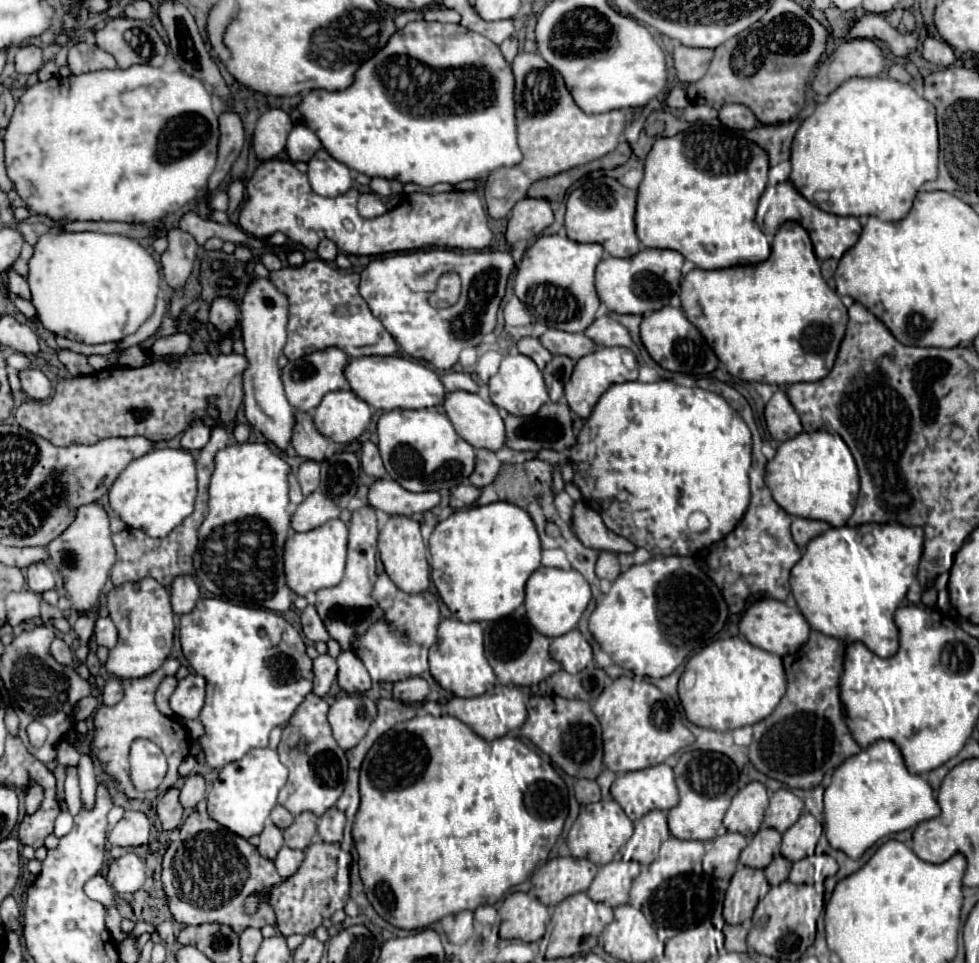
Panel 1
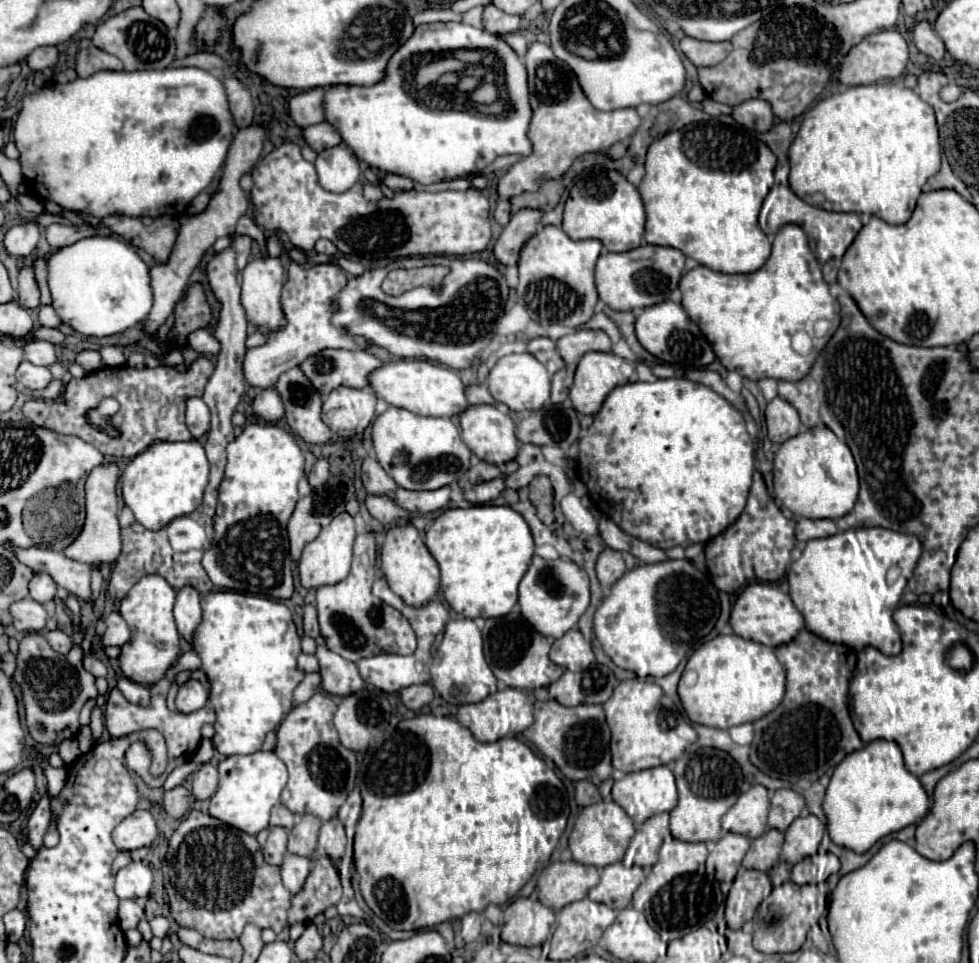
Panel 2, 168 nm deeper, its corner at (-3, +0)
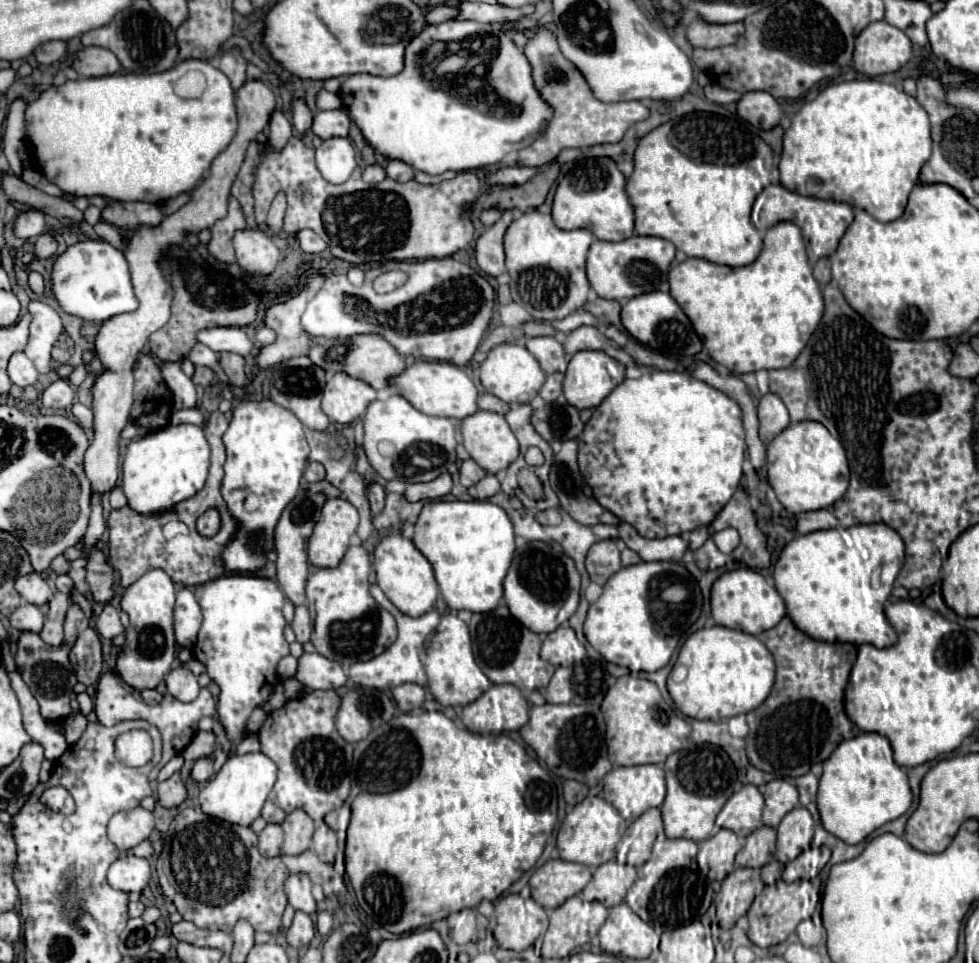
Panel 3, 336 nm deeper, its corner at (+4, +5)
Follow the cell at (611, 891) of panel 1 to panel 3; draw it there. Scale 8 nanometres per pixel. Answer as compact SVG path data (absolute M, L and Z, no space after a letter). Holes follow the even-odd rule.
M607 861L595 869L593 879L581 891L581 895L587 901L599 901L605 907L613 907L625 899L625 893L635 879L637 879L635 867L621 865L617 861Z

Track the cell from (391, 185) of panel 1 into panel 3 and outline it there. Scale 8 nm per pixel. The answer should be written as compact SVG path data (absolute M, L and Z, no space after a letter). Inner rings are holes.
M391 159L391 161L387 163L385 171L387 171L387 177L389 177L389 179L401 181L401 183L411 181L411 179L413 179L413 173L415 173L413 167L409 167L409 165L405 165L403 161L397 161L397 159Z

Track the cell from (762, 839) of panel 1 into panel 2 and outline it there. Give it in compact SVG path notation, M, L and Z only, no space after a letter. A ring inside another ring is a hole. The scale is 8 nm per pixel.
M768 830L764 832L760 838L752 840L748 854L742 860L742 866L750 866L754 870L762 870L768 872L780 856L784 844L784 834L778 830Z

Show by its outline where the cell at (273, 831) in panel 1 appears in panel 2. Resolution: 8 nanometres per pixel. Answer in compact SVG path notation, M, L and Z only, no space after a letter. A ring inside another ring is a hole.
M280 826L270 828L270 836L264 846L264 858L268 864L282 864L286 856L286 840L288 840L288 834L284 828Z

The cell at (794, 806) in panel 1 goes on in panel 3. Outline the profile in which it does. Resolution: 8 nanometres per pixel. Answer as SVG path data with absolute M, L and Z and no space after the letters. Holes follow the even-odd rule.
M775 779L765 785L765 811L763 825L777 827L779 821L799 805L797 789L785 779Z

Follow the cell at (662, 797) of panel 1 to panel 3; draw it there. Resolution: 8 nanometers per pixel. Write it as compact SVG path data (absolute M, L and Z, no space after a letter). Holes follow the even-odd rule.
M637 765L637 767L615 767L605 775L603 787L605 799L623 815L627 823L635 821L641 813L653 807L661 807L665 799L665 771L663 765Z

